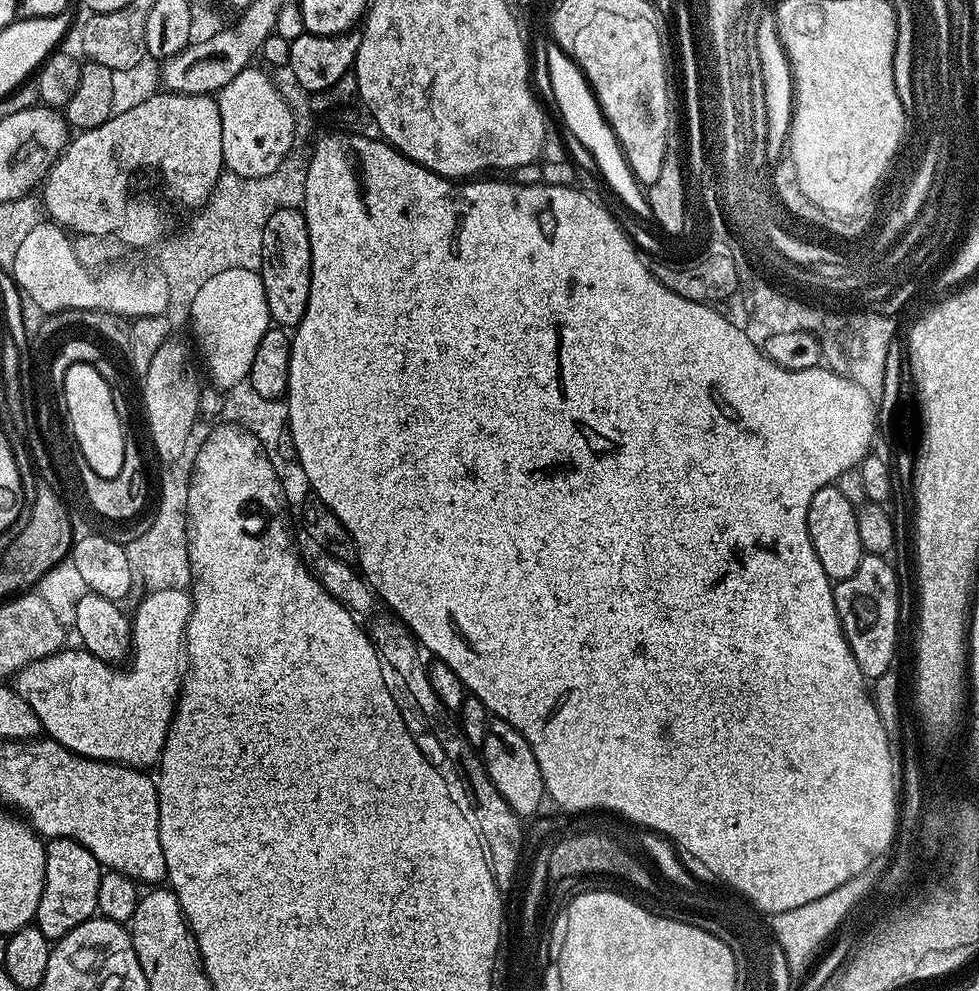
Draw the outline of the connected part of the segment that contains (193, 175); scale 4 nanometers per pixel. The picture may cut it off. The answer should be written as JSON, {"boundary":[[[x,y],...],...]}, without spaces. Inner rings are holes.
{"boundary":[[[160,90],[157,96],[148,96],[145,100],[137,102],[133,108],[128,108],[125,112],[117,111],[106,122],[102,122],[102,126],[94,126],[77,131],[75,135],[69,139],[68,145],[61,152],[60,157],[52,162],[52,168],[48,171],[47,176],[42,181],[42,189],[44,188],[44,206],[43,211],[48,211],[47,219],[69,233],[77,232],[80,236],[113,236],[116,240],[128,244],[129,249],[133,248],[150,248],[158,239],[162,239],[169,231],[168,220],[164,216],[156,216],[156,212],[152,208],[144,208],[151,200],[165,200],[168,204],[181,204],[184,208],[199,209],[207,202],[208,196],[214,190],[215,184],[219,180],[221,172],[225,170],[222,154],[222,121],[219,117],[219,106],[217,101],[211,95],[207,96],[191,96],[190,94],[178,94],[177,92],[169,92]]]}

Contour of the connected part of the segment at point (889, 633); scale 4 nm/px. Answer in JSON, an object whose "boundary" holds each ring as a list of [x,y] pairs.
{"boundary":[[[865,554],[862,562],[858,562],[858,570],[854,570],[850,578],[835,581],[832,589],[834,606],[838,610],[844,637],[854,654],[854,662],[858,662],[858,670],[862,670],[864,677],[872,682],[893,667],[896,639],[902,635],[899,624],[901,580],[897,576],[893,561],[891,564],[888,559],[887,555]]]}

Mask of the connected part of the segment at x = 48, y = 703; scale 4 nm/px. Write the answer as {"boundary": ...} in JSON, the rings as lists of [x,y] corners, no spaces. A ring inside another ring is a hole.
{"boundary":[[[65,647],[16,673],[14,687],[17,694],[31,706],[34,714],[38,714],[41,729],[63,748],[69,748],[87,760],[106,760],[141,770],[151,769],[151,764],[153,767],[159,761],[168,737],[164,733],[164,720],[172,720],[168,708],[152,708],[152,712],[144,712],[144,708],[140,708],[140,692],[148,692],[148,684],[140,684],[130,670],[107,664],[84,651],[83,647],[75,647]]]}

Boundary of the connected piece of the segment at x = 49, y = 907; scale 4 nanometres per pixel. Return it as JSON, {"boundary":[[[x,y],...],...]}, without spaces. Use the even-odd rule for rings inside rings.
{"boundary":[[[48,840],[44,853],[46,854],[46,878],[34,924],[42,930],[46,939],[55,942],[62,939],[70,930],[74,930],[74,926],[97,915],[98,882],[102,869],[94,854],[90,854],[86,846],[73,840]]]}

